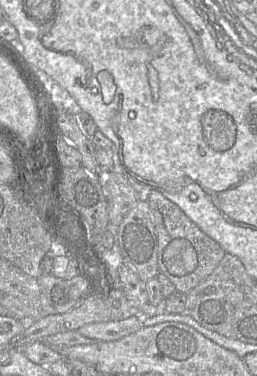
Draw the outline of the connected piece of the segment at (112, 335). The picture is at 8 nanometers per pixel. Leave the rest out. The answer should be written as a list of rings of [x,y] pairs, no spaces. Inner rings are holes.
[[[136,315],[123,320],[86,324],[77,331],[93,340],[115,341],[138,331],[142,327],[144,327],[143,317]]]

